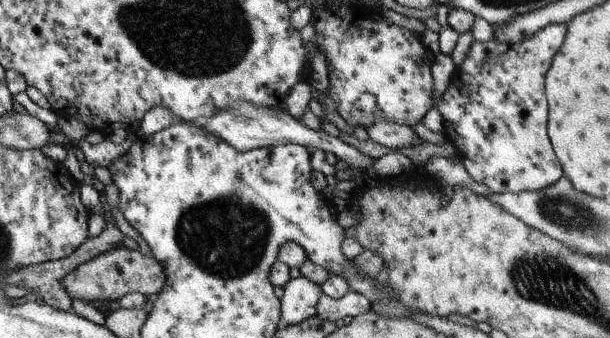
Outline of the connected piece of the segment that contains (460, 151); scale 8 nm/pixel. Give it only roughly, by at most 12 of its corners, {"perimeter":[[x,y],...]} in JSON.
{"perimeter":[[566,24],[472,40],[434,101],[473,181],[562,176],[544,81]]}

